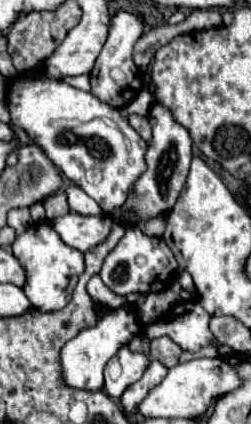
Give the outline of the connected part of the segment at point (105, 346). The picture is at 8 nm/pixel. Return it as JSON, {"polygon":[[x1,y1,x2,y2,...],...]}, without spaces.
{"polygon":[[125,306,119,310,105,310,105,316,97,320,95,328,81,330,71,342,67,342,61,350,61,362,63,362,63,378,73,388,85,388,85,390,101,390,103,388,103,368,109,358,115,356,119,346,127,344,135,334,141,332,141,322,137,316,137,310,133,306]]}

